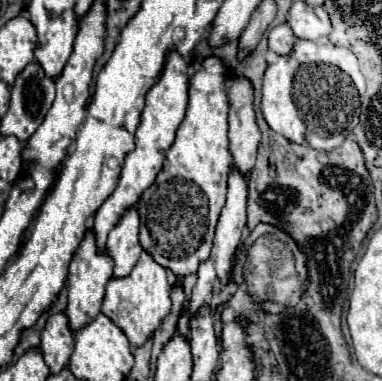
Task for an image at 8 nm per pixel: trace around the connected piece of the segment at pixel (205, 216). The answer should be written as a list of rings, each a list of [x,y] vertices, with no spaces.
[[[216,55],[202,59],[202,69],[190,77],[186,117],[176,131],[176,141],[166,151],[162,171],[142,193],[138,211],[136,207],[126,209],[108,233],[106,249],[114,259],[116,277],[124,277],[132,271],[142,249],[148,251],[156,263],[174,271],[176,277],[196,273],[198,265],[208,259],[214,227],[226,199],[228,171],[232,169],[232,155],[228,149],[228,97],[224,83],[226,67]]]

